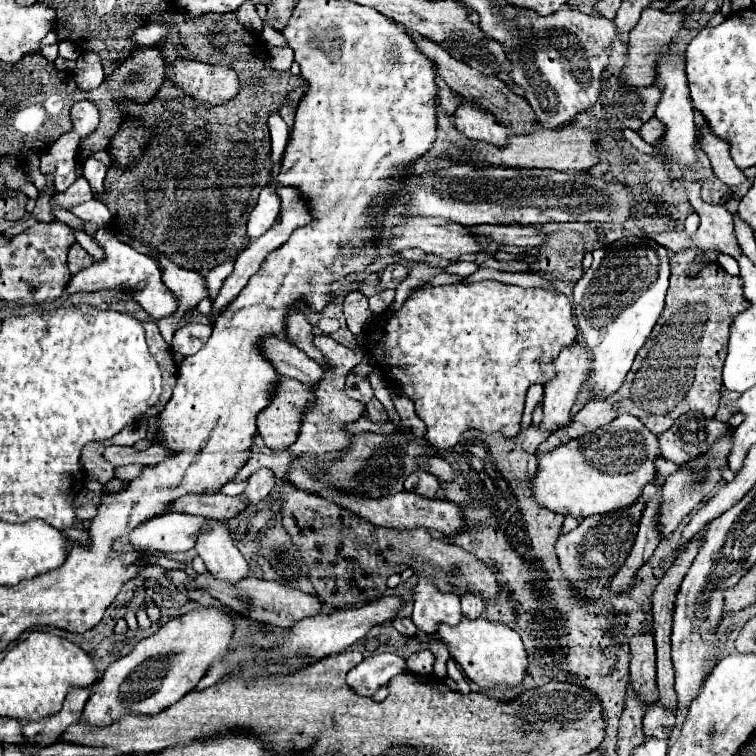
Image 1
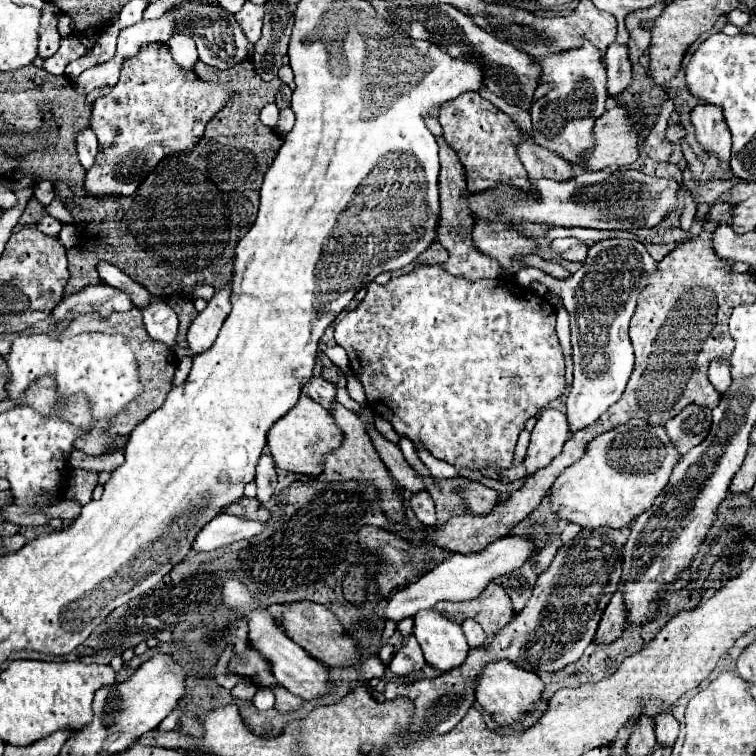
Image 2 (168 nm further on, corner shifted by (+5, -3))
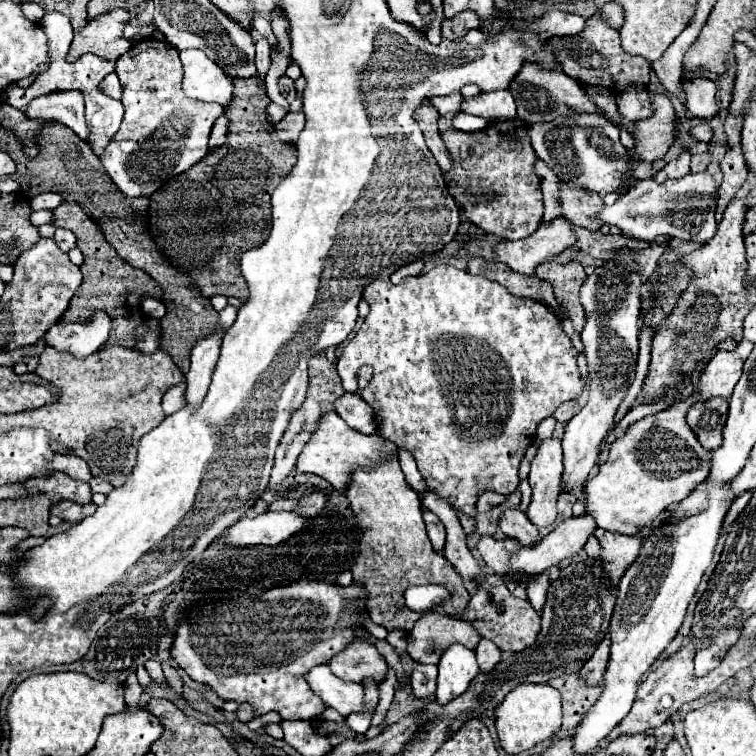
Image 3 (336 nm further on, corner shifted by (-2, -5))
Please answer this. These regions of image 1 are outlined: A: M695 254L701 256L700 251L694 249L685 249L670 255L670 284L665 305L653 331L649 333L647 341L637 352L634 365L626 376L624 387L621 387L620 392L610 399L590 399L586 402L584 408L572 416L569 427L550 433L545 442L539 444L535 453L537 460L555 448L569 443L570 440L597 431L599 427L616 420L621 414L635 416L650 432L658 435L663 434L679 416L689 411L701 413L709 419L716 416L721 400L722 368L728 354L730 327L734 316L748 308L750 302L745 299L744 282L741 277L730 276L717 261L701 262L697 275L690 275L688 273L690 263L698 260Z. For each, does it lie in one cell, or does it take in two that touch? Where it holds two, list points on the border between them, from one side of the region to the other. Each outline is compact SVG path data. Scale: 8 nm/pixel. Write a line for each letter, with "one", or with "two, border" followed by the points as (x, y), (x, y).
A: one

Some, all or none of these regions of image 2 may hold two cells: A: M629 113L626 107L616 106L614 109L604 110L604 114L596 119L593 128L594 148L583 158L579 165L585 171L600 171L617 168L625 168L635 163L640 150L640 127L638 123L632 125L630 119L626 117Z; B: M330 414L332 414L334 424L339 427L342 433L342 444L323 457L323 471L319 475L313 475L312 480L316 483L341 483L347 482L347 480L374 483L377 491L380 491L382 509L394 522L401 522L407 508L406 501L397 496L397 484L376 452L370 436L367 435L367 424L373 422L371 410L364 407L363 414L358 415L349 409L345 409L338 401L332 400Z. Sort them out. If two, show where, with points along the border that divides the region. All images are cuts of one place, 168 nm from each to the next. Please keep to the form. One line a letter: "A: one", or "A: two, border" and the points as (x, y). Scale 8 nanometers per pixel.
A: one
B: one

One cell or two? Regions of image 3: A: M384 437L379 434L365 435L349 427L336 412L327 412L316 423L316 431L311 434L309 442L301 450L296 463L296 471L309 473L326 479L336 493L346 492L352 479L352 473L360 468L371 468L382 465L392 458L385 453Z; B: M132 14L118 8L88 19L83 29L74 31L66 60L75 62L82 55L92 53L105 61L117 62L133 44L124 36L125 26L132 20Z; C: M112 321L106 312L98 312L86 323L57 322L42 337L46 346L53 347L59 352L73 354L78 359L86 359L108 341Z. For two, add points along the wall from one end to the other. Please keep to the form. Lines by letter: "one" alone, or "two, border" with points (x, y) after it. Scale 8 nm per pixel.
A: one
B: one
C: one

